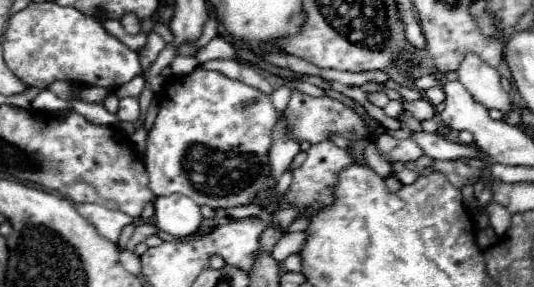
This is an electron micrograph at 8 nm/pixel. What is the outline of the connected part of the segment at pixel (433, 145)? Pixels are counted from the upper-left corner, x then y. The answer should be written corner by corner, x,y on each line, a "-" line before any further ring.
412,133
412,137
422,147
424,155
428,155
432,159
462,159
462,157
472,159
472,157
478,157
478,149
472,149
468,145
460,145
460,143
452,143
438,133
434,133
434,135

